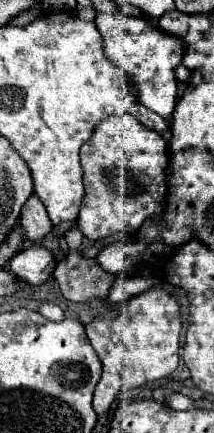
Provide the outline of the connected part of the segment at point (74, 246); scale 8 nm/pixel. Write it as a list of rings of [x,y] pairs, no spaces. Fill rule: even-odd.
[[[74,227],[74,229],[70,229],[66,235],[66,243],[68,243],[68,247],[70,247],[70,251],[78,251],[80,249],[80,245],[82,245],[82,233],[80,233],[80,229],[78,227]]]

